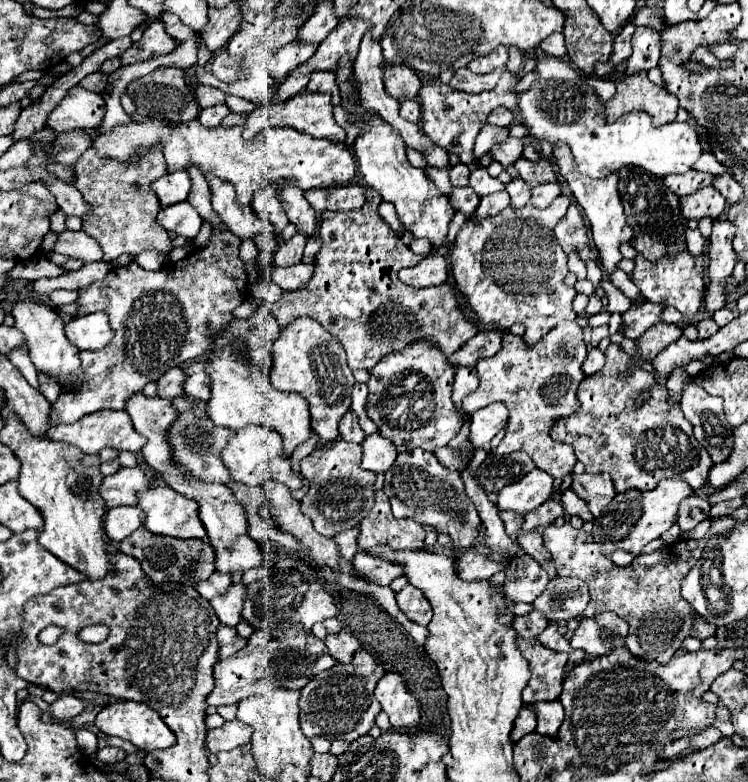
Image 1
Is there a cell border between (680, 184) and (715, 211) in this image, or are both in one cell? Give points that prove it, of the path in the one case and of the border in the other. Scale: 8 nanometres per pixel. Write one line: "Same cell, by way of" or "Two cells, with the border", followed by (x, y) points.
Two cells, with the border (679, 198), (695, 193), (696, 191), (702, 189), (702, 187), (711, 186)

